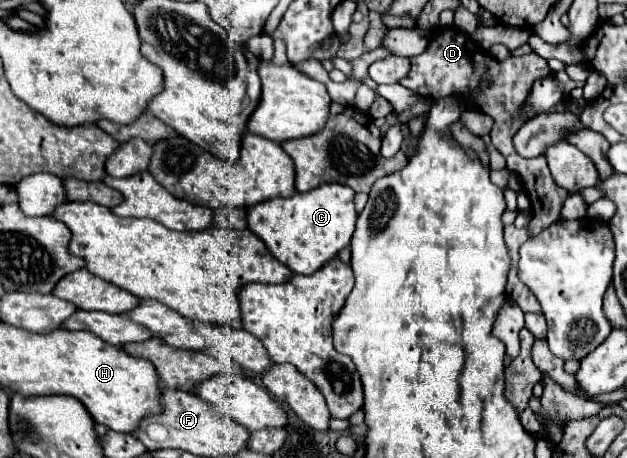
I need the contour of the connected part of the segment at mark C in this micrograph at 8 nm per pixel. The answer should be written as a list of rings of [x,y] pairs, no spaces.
[[[322,183],[306,193],[294,193],[290,197],[268,199],[246,209],[248,229],[256,233],[270,253],[282,261],[288,269],[300,275],[318,271],[324,263],[334,259],[340,249],[350,245],[350,237],[356,227],[354,189],[340,183]]]

